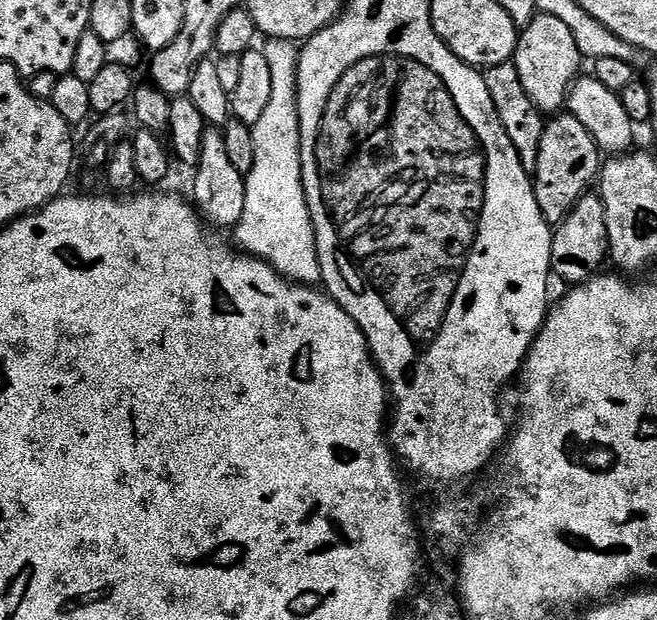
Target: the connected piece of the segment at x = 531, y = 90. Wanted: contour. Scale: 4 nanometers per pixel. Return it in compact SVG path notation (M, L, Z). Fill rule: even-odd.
M537 11L536 16L519 29L520 37L516 43L514 63L518 78L522 78L522 87L530 94L530 102L539 112L556 114L567 105L568 92L572 83L581 75L582 57L574 34L554 14Z

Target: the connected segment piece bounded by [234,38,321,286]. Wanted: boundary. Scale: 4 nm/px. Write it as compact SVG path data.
M265 39L262 44L262 51L266 54L266 62L270 66L271 93L270 102L266 105L266 110L262 113L262 118L258 118L258 122L251 125L252 137L254 138L254 166L246 173L244 185L246 186L246 210L242 210L242 218L236 223L234 229L234 244L239 251L253 256L259 256L261 260L271 264L275 268L277 274L291 280L293 284L306 284L316 286L321 283L320 279L320 259L318 258L318 250L316 249L316 231L314 230L314 222L310 218L310 210L306 202L306 194L304 193L304 183L302 182L302 158L300 157L300 123L298 122L298 62L300 61L300 48L290 40L274 40Z

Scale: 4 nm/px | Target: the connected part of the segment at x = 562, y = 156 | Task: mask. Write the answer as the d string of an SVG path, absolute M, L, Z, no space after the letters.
M556 114L544 125L542 140L538 146L534 187L538 206L549 224L561 224L570 210L597 183L602 167L602 153L594 142L590 130L567 114Z

